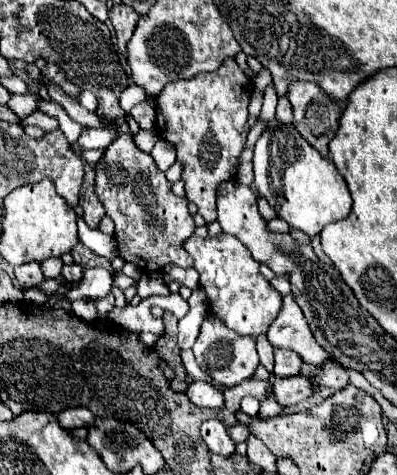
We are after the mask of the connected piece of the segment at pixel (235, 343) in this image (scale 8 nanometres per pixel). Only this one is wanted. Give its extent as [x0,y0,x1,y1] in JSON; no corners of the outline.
[194,316,258,388]

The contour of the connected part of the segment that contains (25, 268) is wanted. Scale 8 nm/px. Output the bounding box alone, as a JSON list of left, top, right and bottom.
[14,262,44,288]

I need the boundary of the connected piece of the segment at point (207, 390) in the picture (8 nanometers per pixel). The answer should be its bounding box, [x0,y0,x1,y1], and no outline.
[186,380,224,408]

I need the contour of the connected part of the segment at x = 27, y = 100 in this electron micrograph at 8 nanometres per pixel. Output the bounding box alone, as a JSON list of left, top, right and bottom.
[8,94,36,118]

